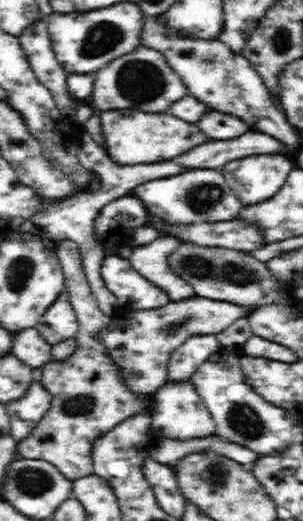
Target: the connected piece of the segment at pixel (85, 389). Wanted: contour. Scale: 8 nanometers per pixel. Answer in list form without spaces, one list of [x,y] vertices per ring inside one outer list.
[[[61,240],[56,243],[57,256],[63,268],[65,278],[65,292],[68,300],[74,309],[79,327],[75,334],[77,344],[74,354],[66,360],[50,360],[42,367],[42,379],[40,382],[52,397],[48,412],[36,423],[32,432],[22,441],[17,443],[16,455],[19,458],[44,460],[52,463],[66,478],[75,481],[76,479],[90,476],[94,473],[92,464],[92,444],[104,436],[108,430],[112,430],[116,424],[135,414],[148,413],[153,411],[155,403],[154,396],[134,395],[129,386],[125,385],[121,370],[117,364],[111,361],[106,349],[97,339],[97,334],[111,322],[115,320],[112,315],[104,314],[99,308],[96,297],[88,284],[86,273],[83,269],[79,247],[76,242],[71,240]]]

